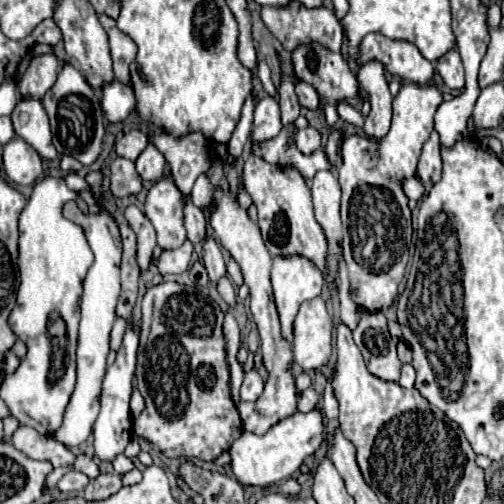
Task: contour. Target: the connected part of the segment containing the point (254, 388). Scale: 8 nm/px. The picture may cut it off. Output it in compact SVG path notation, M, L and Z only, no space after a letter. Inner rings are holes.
M248 370L244 374L244 382L242 382L242 388L240 388L240 398L252 402L262 394L262 388L264 388L264 380L260 378L260 374L256 370Z

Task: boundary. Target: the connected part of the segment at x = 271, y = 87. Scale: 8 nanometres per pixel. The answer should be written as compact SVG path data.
M262 61L258 63L257 66L257 75L262 82L264 90L267 92L269 96L276 96L277 88L271 79L271 71L266 62Z

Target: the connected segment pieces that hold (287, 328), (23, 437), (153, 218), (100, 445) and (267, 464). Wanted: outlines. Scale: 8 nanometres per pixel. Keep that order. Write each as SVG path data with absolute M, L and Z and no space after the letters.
M292 256L288 260L274 258L272 266L272 288L280 318L280 328L284 340L292 344L294 340L294 318L302 302L320 296L324 288L324 276L308 264L308 260L300 256Z
M28 426L18 428L12 442L28 458L48 460L52 466L72 466L76 458L68 448L64 448L64 444L56 444L52 436L42 436L34 428L28 428Z
M172 180L156 182L146 196L146 216L158 232L162 250L178 248L186 240L182 220L182 196Z
M128 320L128 328L122 340L120 350L116 352L114 364L106 370L102 382L102 396L100 396L100 414L94 422L94 450L100 460L110 462L114 456L122 454L132 438L132 414L130 414L130 396L132 396L132 380L136 370L136 350L138 350L140 328Z
M312 410L308 414L296 412L286 420L280 420L274 424L266 434L258 436L252 432L242 432L242 436L232 444L230 456L232 456L232 474L242 486L272 486L280 480L286 480L298 472L304 458L312 456L318 446L322 444L322 416L318 410Z

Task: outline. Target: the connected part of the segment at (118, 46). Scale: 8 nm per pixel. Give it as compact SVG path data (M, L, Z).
M100 16L100 24L108 34L108 42L110 42L110 54L112 54L112 62L114 62L114 78L120 84L132 86L132 76L130 76L130 64L136 60L136 44L118 30L116 22L110 16Z

